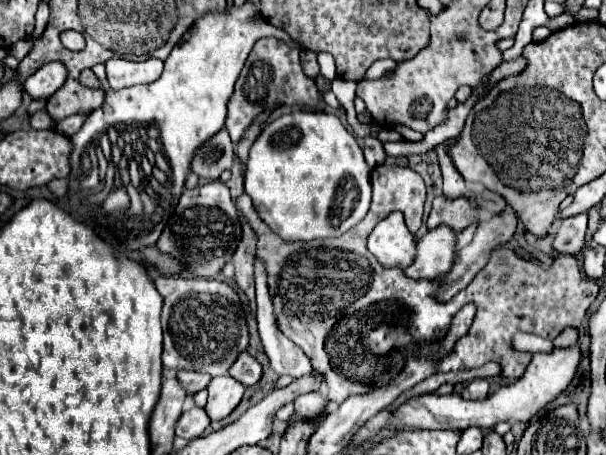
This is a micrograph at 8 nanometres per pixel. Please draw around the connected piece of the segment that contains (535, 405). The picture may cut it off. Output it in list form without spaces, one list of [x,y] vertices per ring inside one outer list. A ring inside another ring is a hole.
[[[580,343],[566,349],[554,349],[552,353],[536,353],[530,361],[530,369],[526,369],[524,377],[512,385],[500,387],[496,393],[488,395],[482,401],[466,401],[458,393],[452,395],[422,395],[414,397],[408,403],[400,405],[392,417],[392,429],[456,429],[464,431],[468,427],[494,427],[500,421],[530,421],[536,413],[540,413],[550,401],[554,401],[578,373],[582,361]]]

